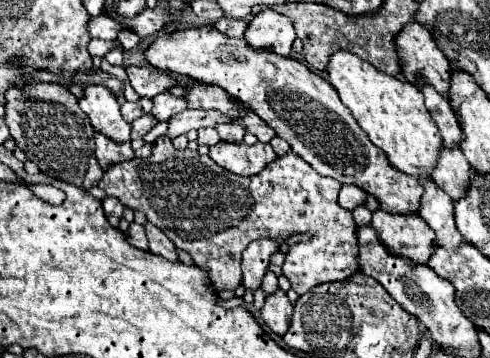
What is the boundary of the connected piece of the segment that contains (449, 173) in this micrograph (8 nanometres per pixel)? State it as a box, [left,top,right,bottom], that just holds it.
[432,150,470,200]

